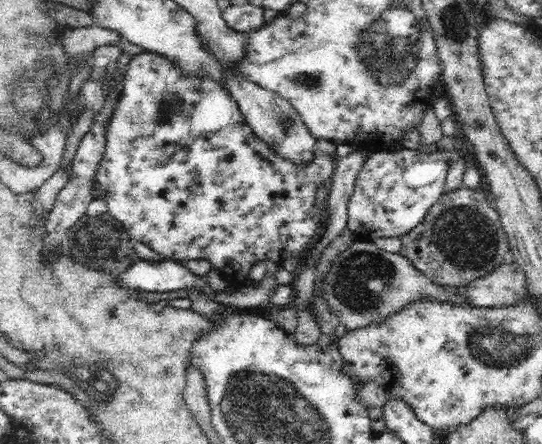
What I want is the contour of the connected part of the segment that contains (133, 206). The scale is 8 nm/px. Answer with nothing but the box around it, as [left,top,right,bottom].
[96,52,334,287]

